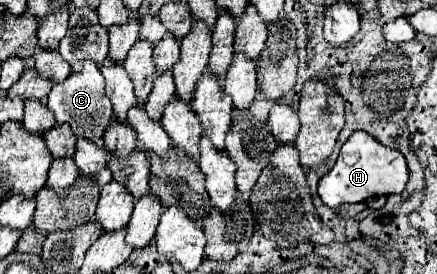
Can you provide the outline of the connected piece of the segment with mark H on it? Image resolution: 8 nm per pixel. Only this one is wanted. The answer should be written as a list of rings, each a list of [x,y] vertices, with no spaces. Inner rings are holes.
[[[353,132],[343,144],[335,166],[319,182],[319,196],[327,206],[339,206],[345,202],[365,202],[375,196],[399,194],[409,182],[409,168],[403,154],[395,148],[387,148],[369,132]]]

